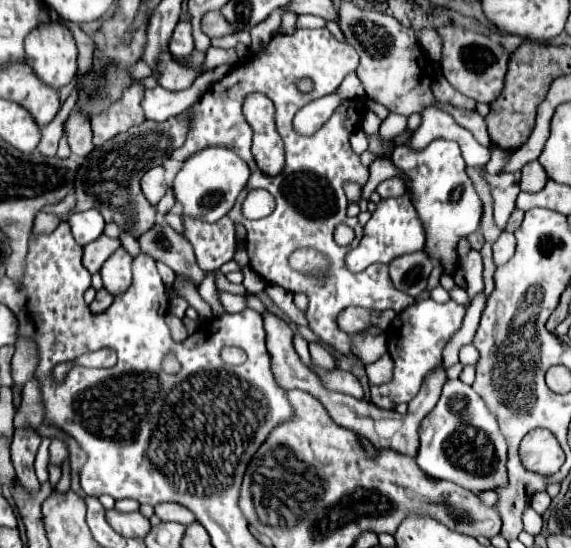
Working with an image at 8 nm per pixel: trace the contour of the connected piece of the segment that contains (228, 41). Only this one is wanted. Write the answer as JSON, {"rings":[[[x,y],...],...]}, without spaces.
{"rings":[[[234,32],[234,34],[222,36],[222,38],[212,38],[212,46],[220,46],[220,48],[234,48],[240,42],[248,46],[248,42],[250,42],[248,32]]]}

